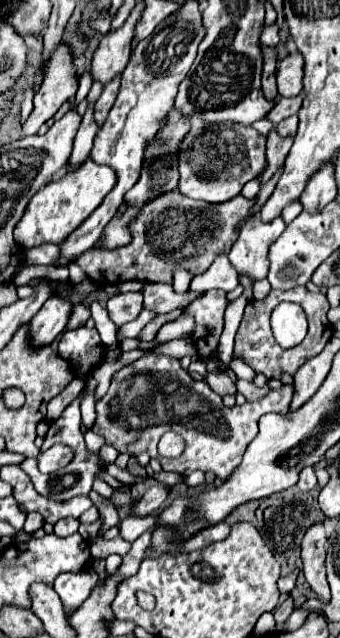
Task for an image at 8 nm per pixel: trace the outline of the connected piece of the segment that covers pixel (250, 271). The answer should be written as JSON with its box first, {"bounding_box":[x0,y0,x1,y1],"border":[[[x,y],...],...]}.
{"bounding_box":[228,215,284,281],"border":[[[258,215],[250,217],[228,253],[238,275],[246,275],[250,281],[258,281],[268,275],[268,247],[280,237],[284,227],[282,217],[270,223],[258,221]]]}

